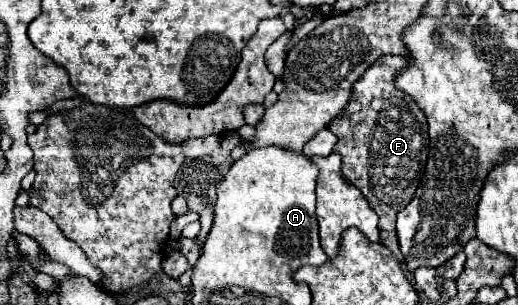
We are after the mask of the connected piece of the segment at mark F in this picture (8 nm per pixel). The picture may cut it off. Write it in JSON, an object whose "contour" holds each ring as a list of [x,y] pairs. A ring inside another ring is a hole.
{"contour":[[[380,57],[354,83],[348,107],[328,125],[338,137],[334,153],[342,157],[342,175],[364,193],[380,217],[378,227],[382,231],[392,231],[396,213],[412,201],[428,157],[426,117],[418,105],[394,85],[396,75],[408,65],[410,57]],[[380,127],[384,127],[384,131],[380,131]]]}

